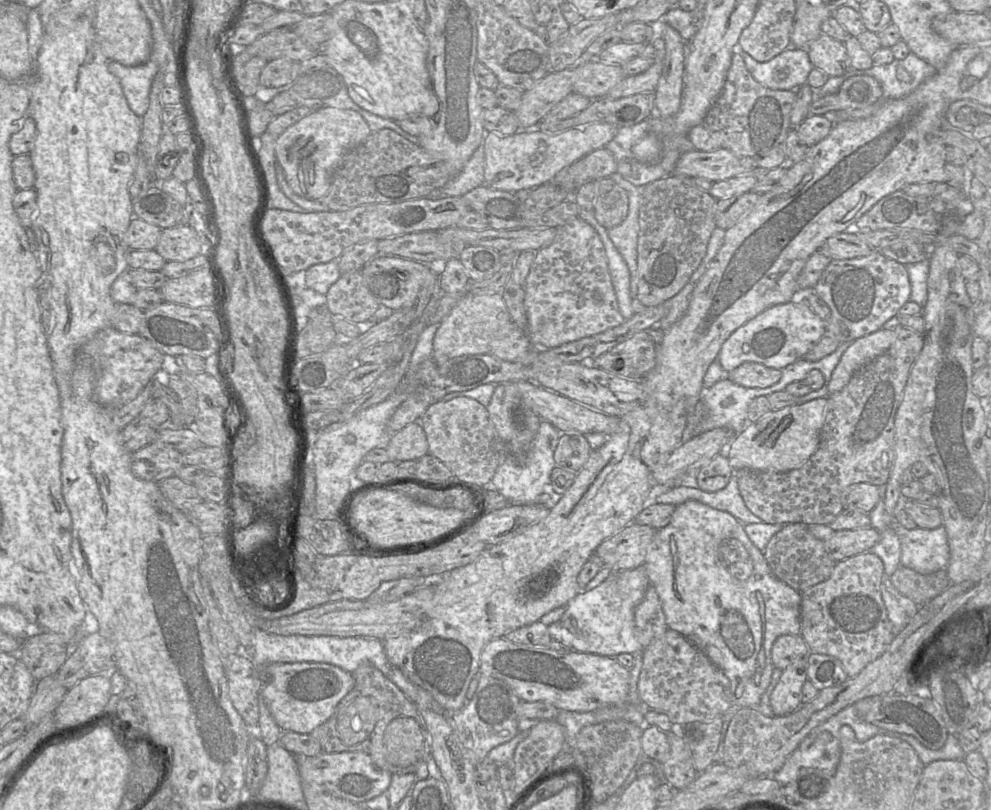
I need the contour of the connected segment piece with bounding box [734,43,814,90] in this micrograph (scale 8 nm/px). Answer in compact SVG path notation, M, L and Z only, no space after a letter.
M739 45L734 47L739 53L753 78L763 86L773 90L796 90L807 83L808 75L814 68L807 49L790 46L768 62L758 62Z

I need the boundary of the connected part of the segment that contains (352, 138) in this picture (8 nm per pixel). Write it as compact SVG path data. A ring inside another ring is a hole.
M323 106L288 127L277 139L275 153L293 191L307 199L323 199L345 154L371 134L365 119L351 109Z

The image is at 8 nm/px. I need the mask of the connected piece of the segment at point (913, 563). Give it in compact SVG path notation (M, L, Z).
M945 527L928 530L915 528L900 535L901 565L920 574L947 571L950 549Z

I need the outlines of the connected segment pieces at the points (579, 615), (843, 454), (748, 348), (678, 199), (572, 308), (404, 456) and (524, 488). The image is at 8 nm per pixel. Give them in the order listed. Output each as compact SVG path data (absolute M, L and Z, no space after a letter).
M644 564L613 572L601 585L590 591L580 590L568 602L560 620L547 626L551 638L577 652L608 657L617 657L621 653L642 654L645 648L634 634L634 610L643 600L649 585Z
M901 325L894 329L897 337L890 348L854 373L842 390L827 396L826 417L820 432L818 448L801 467L783 473L749 469L735 471L745 505L764 523L828 525L846 507L846 488L857 483L881 486L888 482L895 460L896 412L902 402L910 370L924 346L923 335Z
M791 300L774 305L736 329L722 344L717 361L725 372L744 362L756 362L782 370L802 359L826 334L826 323L816 315L805 300Z
M673 175L642 186L639 210L637 245L638 293L637 299L644 307L657 306L675 296L689 281L704 258L709 239L717 227L714 220L717 201L709 192L700 189L694 178Z
M579 217L557 228L554 241L536 251L525 282L525 333L537 349L551 349L616 327L625 321L608 270L603 242Z
M412 422L392 434L386 445L392 461L416 460L429 453L426 434L419 422Z
M541 421L539 429L526 454L521 457L503 458L488 487L480 487L481 490L494 490L504 496L510 505L531 505L539 502L545 486L550 484L550 475L555 462L553 454L558 444L561 432L550 422Z

